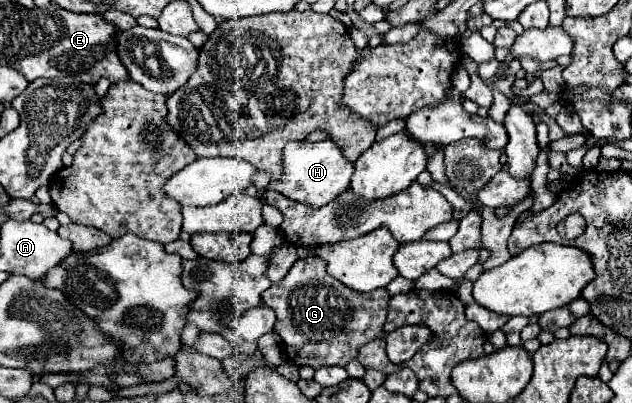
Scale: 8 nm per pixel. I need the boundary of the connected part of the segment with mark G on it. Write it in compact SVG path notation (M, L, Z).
M320 257L298 259L282 281L272 283L272 287L262 293L264 305L276 311L278 321L274 331L280 335L288 359L298 367L308 365L312 369L324 365L344 367L358 355L364 343L382 335L388 299L386 289L372 291L370 295L350 291L350 287L326 273L326 261Z

